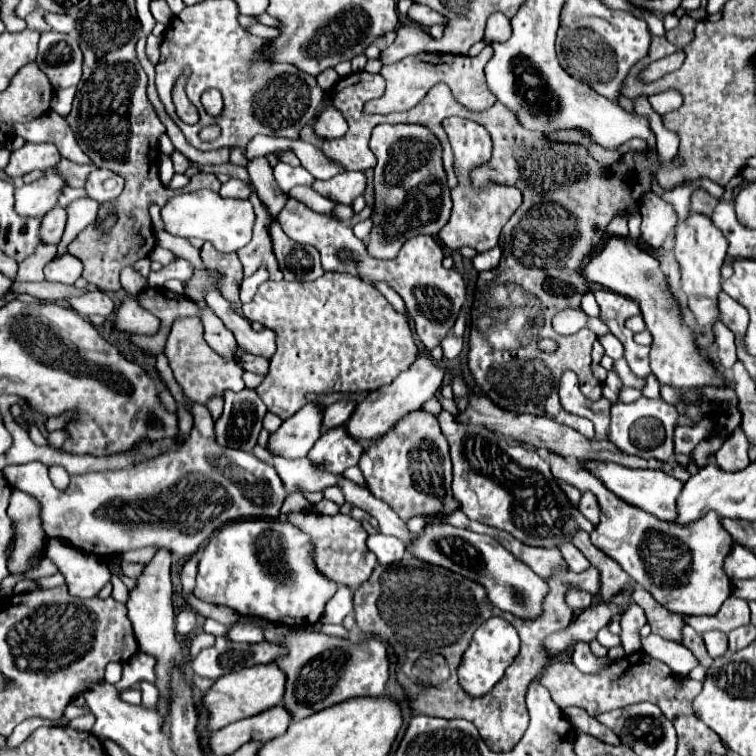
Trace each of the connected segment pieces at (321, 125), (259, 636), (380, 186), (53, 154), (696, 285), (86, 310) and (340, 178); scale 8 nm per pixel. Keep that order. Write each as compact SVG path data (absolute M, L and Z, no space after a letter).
M323 110L315 120L315 132L321 138L339 138L347 132L347 122L337 110Z
M233 624L229 628L229 638L235 642L243 642L243 644L257 644L257 642L265 640L263 632L249 624Z
M379 124L369 142L377 156L375 210L367 250L373 258L395 258L399 246L413 236L437 236L451 216L451 190L441 162L441 142L429 128L417 124Z
M27 142L23 148L19 148L11 154L11 160L9 160L5 172L7 172L7 176L15 178L15 176L23 176L33 170L45 170L45 168L57 166L57 162L61 162L61 154L55 144Z
M690 213L683 222L677 226L677 240L675 240L675 258L681 266L681 288L687 296L689 310L697 318L699 332L705 336L711 336L711 324L717 318L717 294L721 292L721 266L727 254L727 238L723 232L711 222L709 216Z
M103 290L85 292L85 294L79 294L79 296L69 296L67 302L77 314L81 314L85 318L89 318L93 314L107 318L109 314L113 314L113 300Z
M343 172L329 180L315 180L313 190L339 204L351 204L357 196L365 194L365 174L363 172Z

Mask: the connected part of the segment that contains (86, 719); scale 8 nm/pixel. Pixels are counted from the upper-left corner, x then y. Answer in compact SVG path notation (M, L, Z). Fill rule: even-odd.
M89 712L88 714L71 720L69 726L79 731L90 732L95 721L95 716L91 712Z

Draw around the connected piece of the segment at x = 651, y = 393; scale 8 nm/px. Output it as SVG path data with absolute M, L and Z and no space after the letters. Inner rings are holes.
M649 374L647 378L645 378L645 386L643 386L643 396L647 396L647 398L657 398L659 396L659 380L653 376L653 374Z

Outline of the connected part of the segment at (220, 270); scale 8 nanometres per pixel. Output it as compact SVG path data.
M205 242L201 248L201 260L213 274L219 274L217 288L225 300L239 304L239 286L243 280L243 266L237 254L223 254L211 242Z

